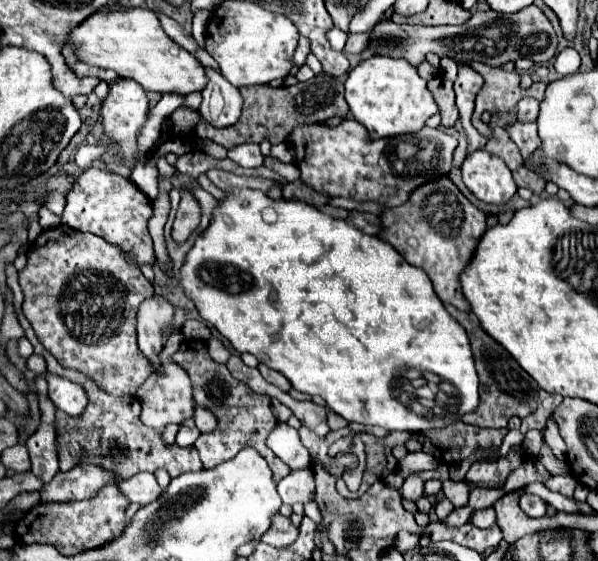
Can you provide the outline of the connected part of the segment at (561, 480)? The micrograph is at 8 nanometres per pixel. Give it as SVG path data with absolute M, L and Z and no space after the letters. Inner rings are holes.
M554 475L554 477L550 477L548 481L544 481L544 485L546 485L550 491L556 491L556 493L568 497L568 499L572 499L574 489L576 489L576 483L578 483L578 481L574 481L572 475Z

